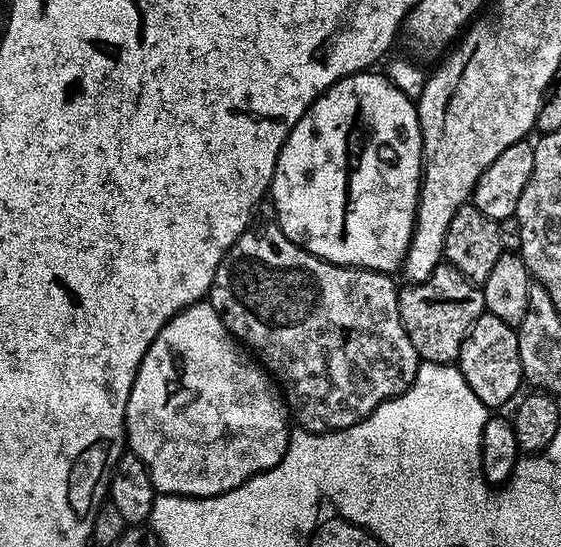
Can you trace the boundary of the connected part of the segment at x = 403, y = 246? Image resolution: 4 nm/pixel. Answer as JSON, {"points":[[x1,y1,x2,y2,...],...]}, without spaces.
{"points":[[374,73,349,74,336,84,332,84,306,109,304,116,296,120,296,128,288,132,288,140,284,140,284,148,280,148,280,156,276,160,268,194,271,199,274,197,273,217,284,232,284,236,288,236,288,240,292,240,309,254,314,254,326,262,335,262,337,266,394,272,397,266,399,269,406,261,406,253,414,231,414,217,418,211,418,193,422,187,422,129,415,99,400,92,400,88,396,88,396,84,390,81,385,73]]}

